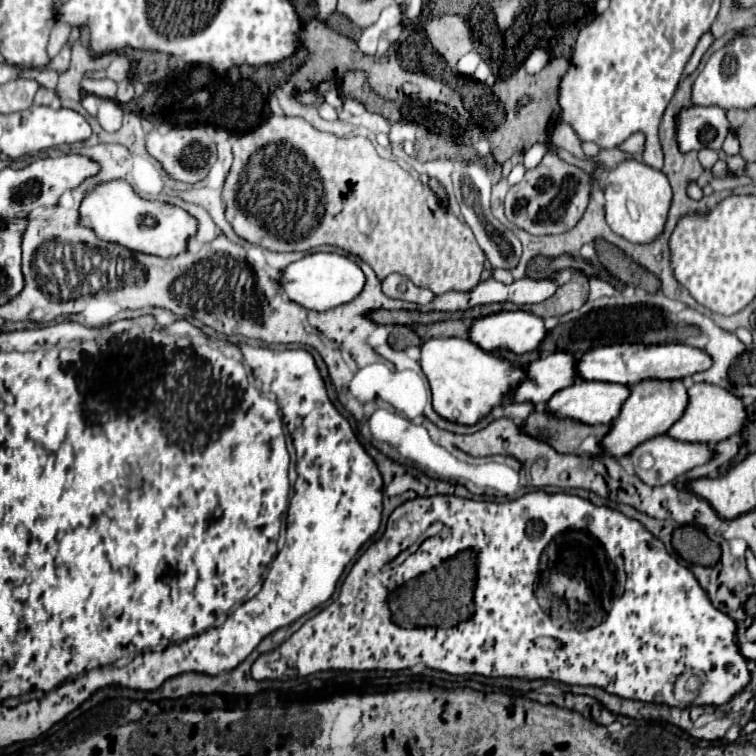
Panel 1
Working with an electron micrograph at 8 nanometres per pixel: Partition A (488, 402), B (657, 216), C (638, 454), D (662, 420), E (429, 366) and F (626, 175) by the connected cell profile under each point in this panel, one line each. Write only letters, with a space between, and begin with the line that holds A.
A E
B F
C
D

